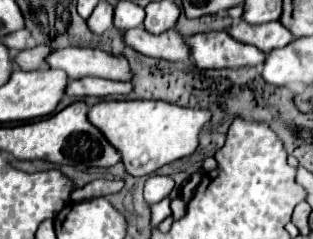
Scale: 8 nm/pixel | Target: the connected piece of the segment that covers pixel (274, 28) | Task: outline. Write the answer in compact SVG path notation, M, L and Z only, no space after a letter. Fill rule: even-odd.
M240 21L238 25L232 25L228 33L240 43L258 47L264 55L268 55L276 47L284 47L294 41L292 33L286 27L282 27L280 21L262 23L262 25L246 25L244 21Z

